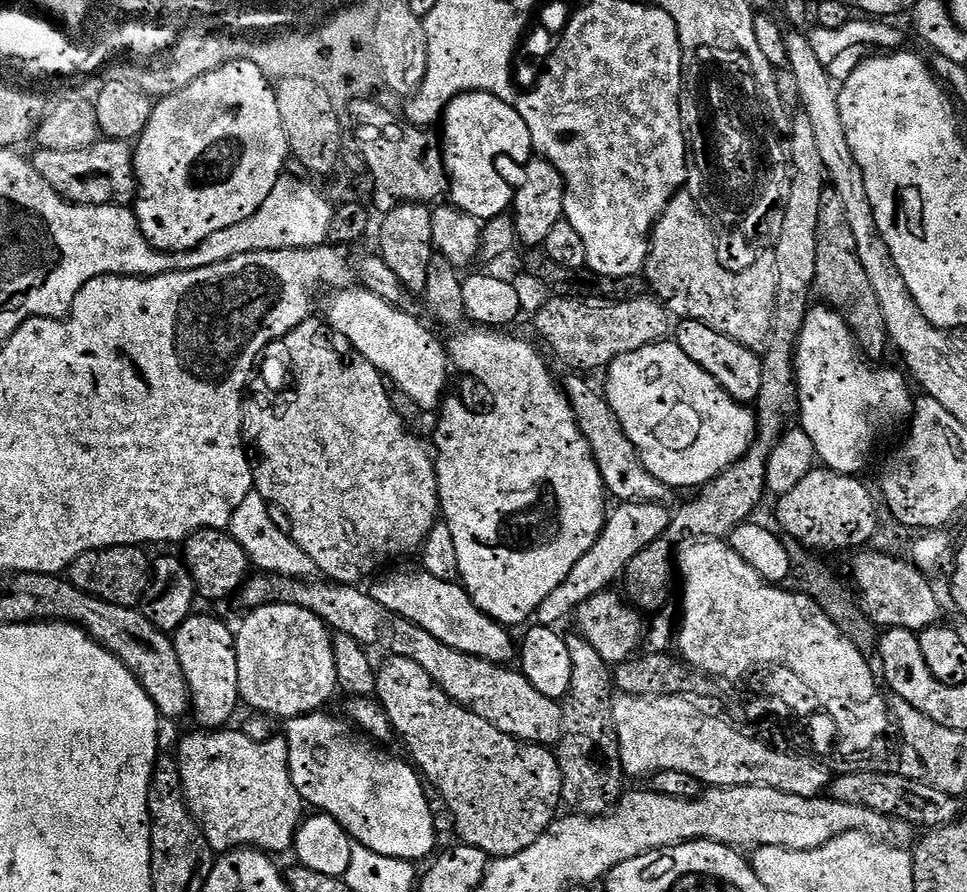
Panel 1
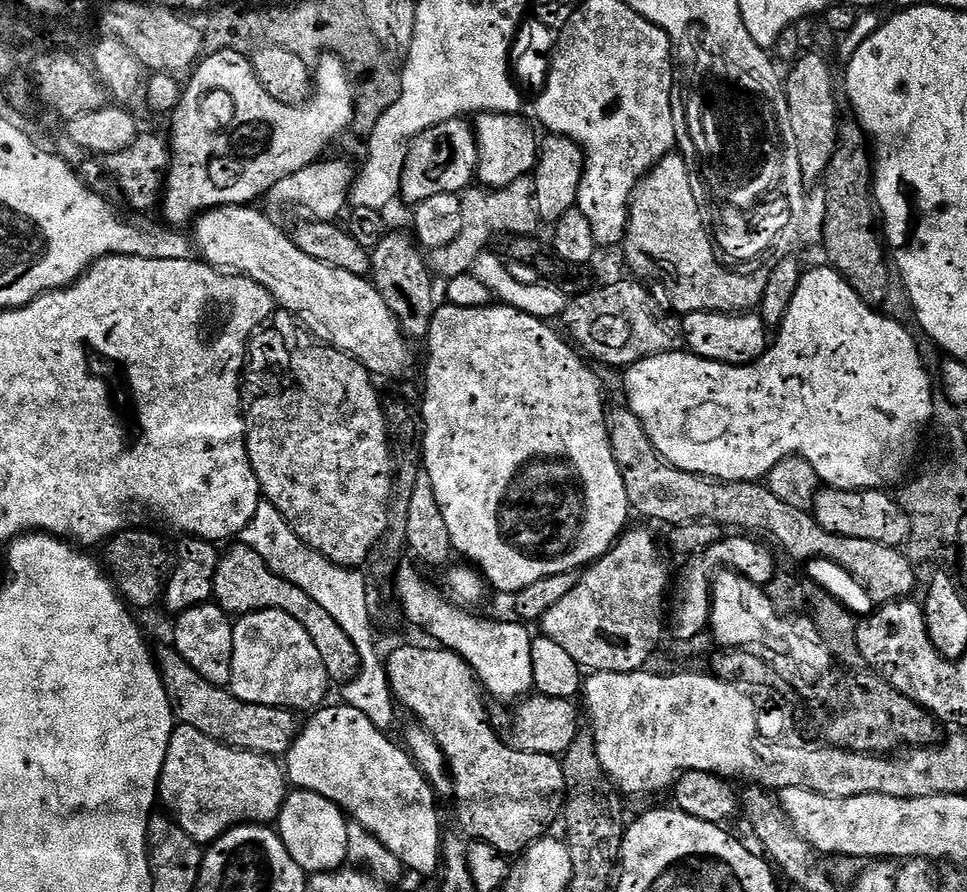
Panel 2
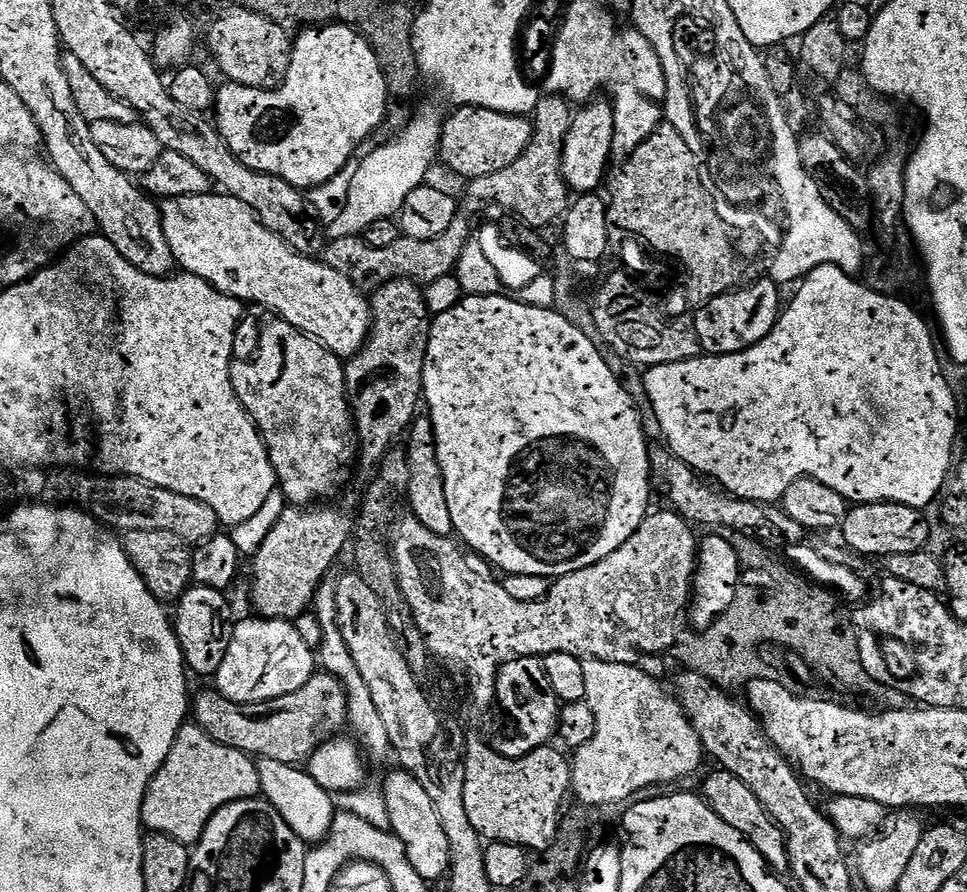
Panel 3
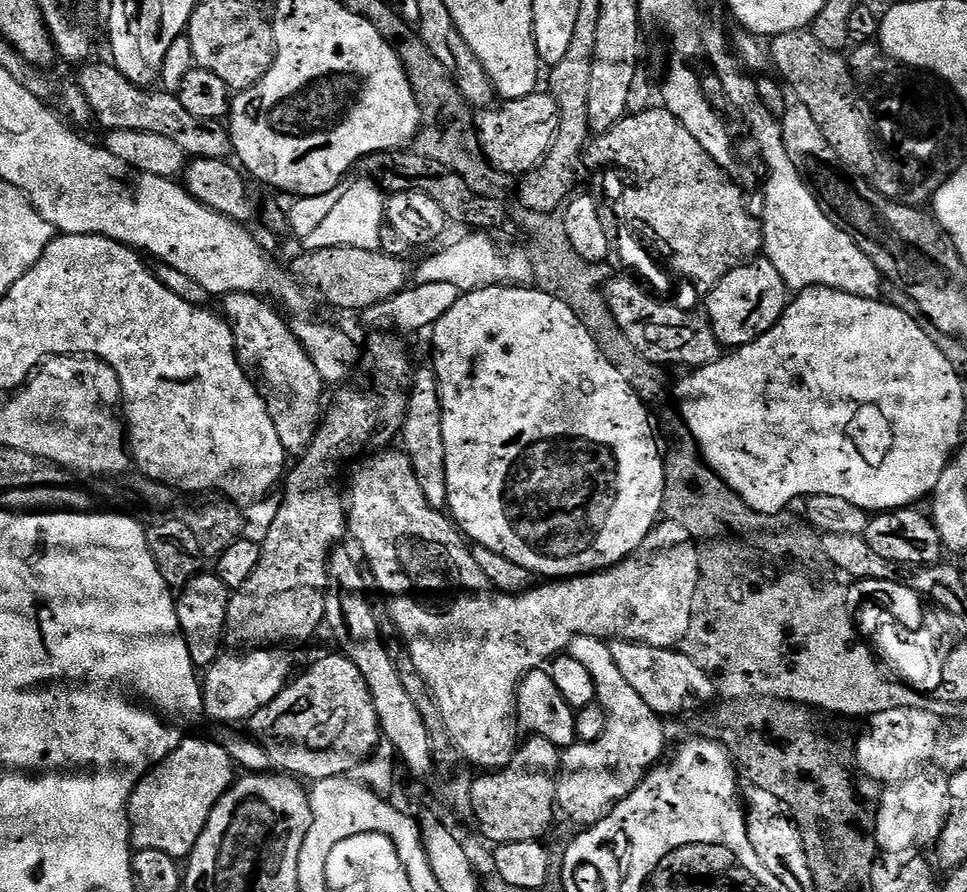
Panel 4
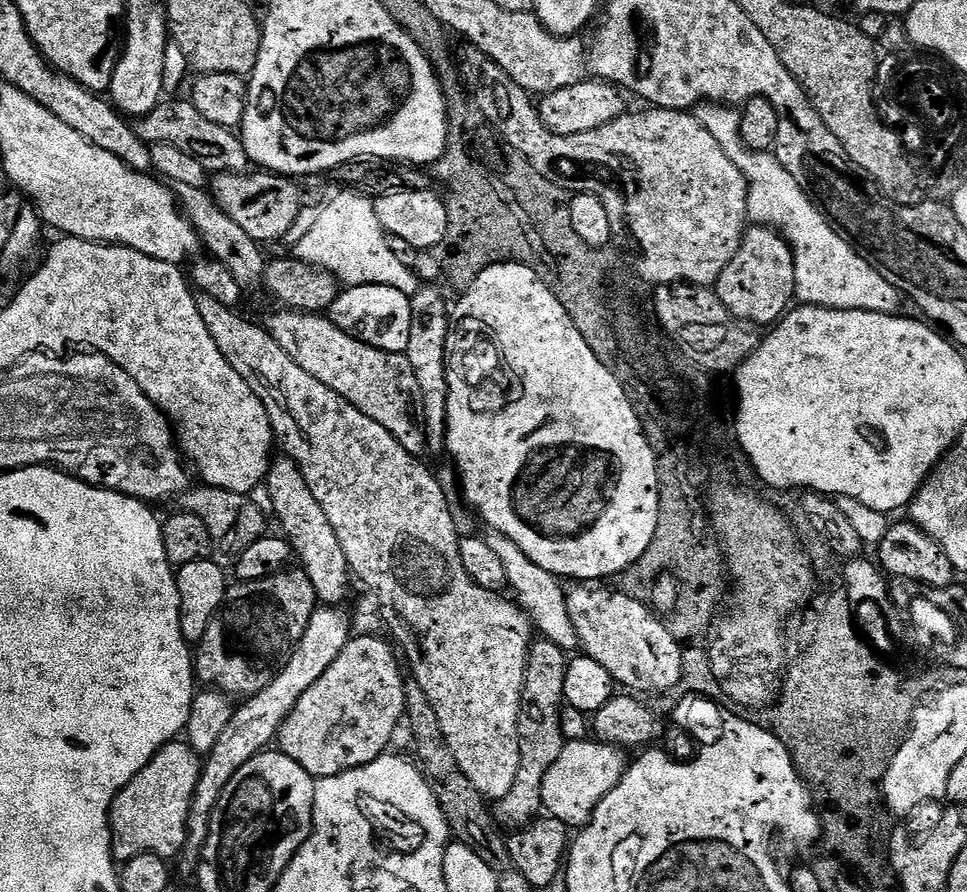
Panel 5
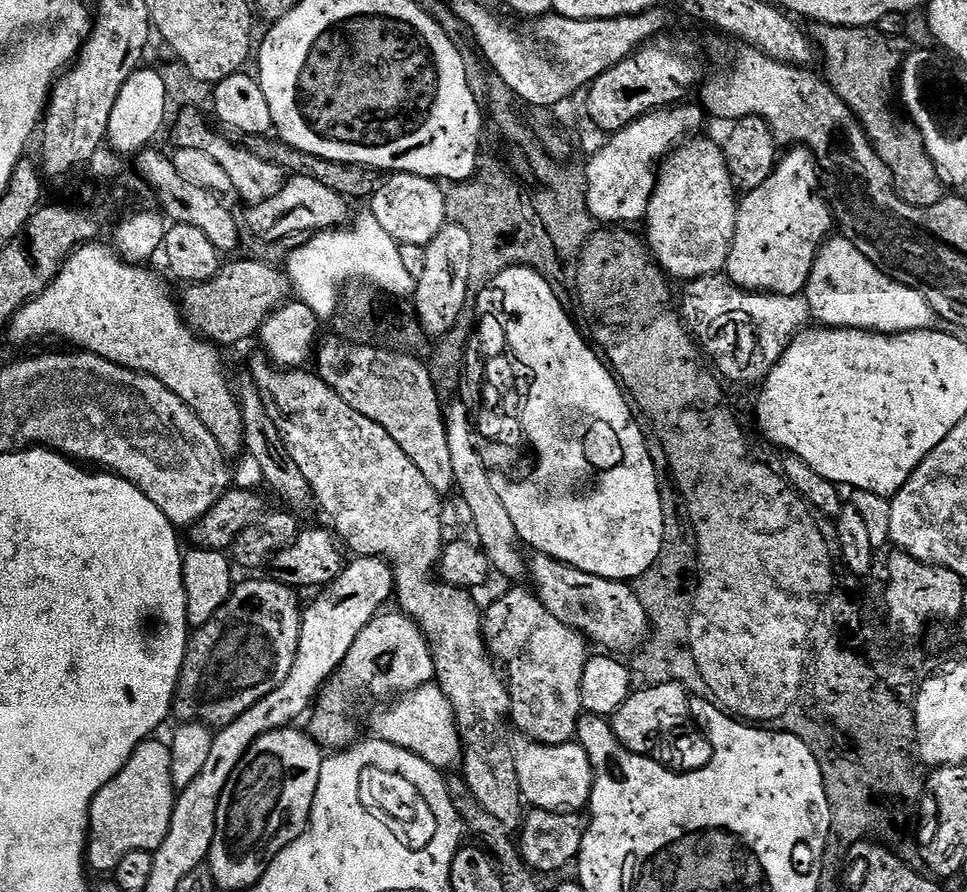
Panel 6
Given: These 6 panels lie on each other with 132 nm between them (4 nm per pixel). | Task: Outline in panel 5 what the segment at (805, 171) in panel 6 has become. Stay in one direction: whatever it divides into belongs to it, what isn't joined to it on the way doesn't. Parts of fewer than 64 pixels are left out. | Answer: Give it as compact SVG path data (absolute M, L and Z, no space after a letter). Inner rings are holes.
M749 227L745 231L744 241L740 243L738 254L734 254L730 266L726 266L726 270L722 270L717 278L714 291L722 306L726 306L726 310L730 310L736 319L749 326L775 325L789 311L796 294L792 248L773 228Z

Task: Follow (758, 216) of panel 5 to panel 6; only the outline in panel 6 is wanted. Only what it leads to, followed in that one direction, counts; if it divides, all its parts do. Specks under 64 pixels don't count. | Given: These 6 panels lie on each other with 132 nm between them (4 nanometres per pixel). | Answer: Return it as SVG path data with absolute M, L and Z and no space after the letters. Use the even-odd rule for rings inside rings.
M836 234L831 237L820 248L820 253L816 255L816 261L814 266L810 270L810 278L808 279L808 285L804 287L803 297L808 301L808 311L811 319L815 321L817 325L826 328L857 328L863 332L885 332L887 336L893 336L899 332L923 332L933 327L932 323L937 323L938 317L935 310L931 308L926 302L926 298L922 298L922 294L918 294L918 290L914 290L910 286L902 286L898 282L894 282L886 274L882 274L882 270L878 270L878 266L874 266L874 262L870 262L870 258L866 258L866 254L862 254L858 250L858 246L854 246L854 242L850 242L845 236Z

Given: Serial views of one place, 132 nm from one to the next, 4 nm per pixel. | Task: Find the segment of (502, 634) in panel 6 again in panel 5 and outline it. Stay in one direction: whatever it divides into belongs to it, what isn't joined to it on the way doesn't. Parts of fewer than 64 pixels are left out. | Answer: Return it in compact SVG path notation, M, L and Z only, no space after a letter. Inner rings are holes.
M543 638L533 643L532 650L528 654L528 669L524 679L518 718L520 739L518 778L514 778L514 786L510 786L510 794L506 794L506 798L497 800L494 804L496 823L505 829L519 830L541 815L540 791L544 775L546 770L550 770L550 766L554 766L554 762L558 762L558 754L562 754L566 743L566 737L562 734L560 710L565 707L564 687L568 661L569 657L565 649Z

